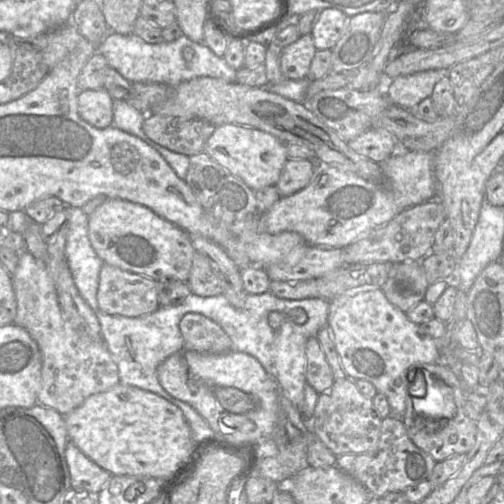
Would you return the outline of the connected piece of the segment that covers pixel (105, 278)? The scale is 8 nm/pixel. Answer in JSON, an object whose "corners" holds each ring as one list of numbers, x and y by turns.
{"corners":[[107,263,100,270,97,301,101,311,126,317,144,316,160,307,155,280]]}

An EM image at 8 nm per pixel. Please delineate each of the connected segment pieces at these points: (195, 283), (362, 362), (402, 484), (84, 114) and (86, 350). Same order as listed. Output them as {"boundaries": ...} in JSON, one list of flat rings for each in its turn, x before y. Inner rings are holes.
{"boundaries":[[[195,251,187,283,193,294,210,297,223,294,219,278,203,255]],[[381,289,345,294,331,300,327,326,347,377,351,380,363,379,372,383,378,393,386,396,391,411,401,416,404,416,406,410,409,382,417,380,419,368,441,362,438,341,421,332,419,325,411,322,404,312,392,305]],[[389,416,382,419,378,451,375,455,341,454,336,457,338,468,362,483,373,497,380,498,390,492,403,492,406,488,428,479,437,463,410,440,401,420]],[[105,89,80,91,77,102,78,113,84,121,98,129,112,126,114,99]],[[26,250,19,252,18,264,11,277,17,300,14,323,29,332,41,353,39,403,56,410,61,415,67,415,89,396,105,392,120,383,118,367,104,339,96,341,78,333,63,316,56,283,49,274,45,262,38,261]]]}

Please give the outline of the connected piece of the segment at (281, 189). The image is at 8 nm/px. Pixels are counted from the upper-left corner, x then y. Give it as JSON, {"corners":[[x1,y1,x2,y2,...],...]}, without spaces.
{"corners":[[288,160,275,184,280,197,290,196,306,187,315,172,316,161]]}

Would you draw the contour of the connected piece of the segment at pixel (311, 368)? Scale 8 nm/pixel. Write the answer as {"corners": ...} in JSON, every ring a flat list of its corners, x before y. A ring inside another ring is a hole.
{"corners":[[310,337,307,340,305,354,307,359,306,382,319,394,328,392,334,383,334,377,316,337]]}

